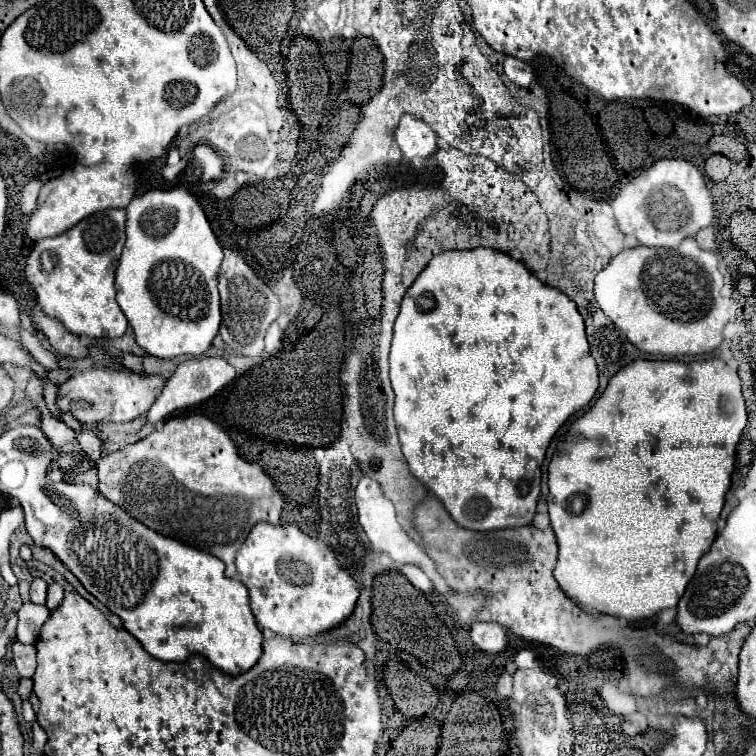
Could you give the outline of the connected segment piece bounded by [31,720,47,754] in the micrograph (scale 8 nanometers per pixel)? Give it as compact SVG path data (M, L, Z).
M37 720L31 724L31 730L33 730L33 748L41 754L41 752L43 752L43 746L45 746L45 742L47 742L47 736L45 736L43 728L37 724Z

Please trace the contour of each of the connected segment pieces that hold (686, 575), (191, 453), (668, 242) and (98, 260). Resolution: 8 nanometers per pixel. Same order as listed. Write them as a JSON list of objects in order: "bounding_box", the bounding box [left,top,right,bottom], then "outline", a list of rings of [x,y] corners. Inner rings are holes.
[{"bounding_box":[547,358,747,620],"outline":[[[639,358],[639,360],[631,362],[631,364],[627,364],[627,368],[621,368],[621,370],[609,380],[609,386],[605,388],[605,392],[601,394],[601,398],[599,398],[583,416],[579,416],[579,418],[571,424],[571,430],[561,438],[561,442],[557,444],[557,450],[553,452],[553,458],[551,458],[551,462],[549,462],[549,480],[547,480],[547,484],[549,484],[549,500],[547,500],[547,504],[549,504],[551,528],[553,528],[553,532],[555,532],[557,546],[559,546],[559,558],[557,558],[557,566],[555,566],[555,580],[559,582],[561,590],[565,592],[565,596],[571,598],[571,600],[575,600],[575,602],[579,604],[579,608],[583,608],[583,610],[585,610],[587,614],[591,614],[591,616],[609,614],[609,616],[625,618],[625,620],[643,620],[643,618],[655,616],[659,610],[675,608],[677,602],[679,602],[679,598],[681,598],[683,592],[685,592],[687,582],[693,578],[693,574],[695,574],[695,570],[697,570],[699,558],[711,548],[711,544],[713,544],[713,540],[715,540],[715,536],[717,536],[717,520],[719,520],[719,514],[721,514],[721,508],[723,508],[723,502],[725,502],[725,494],[727,494],[727,490],[729,490],[729,486],[731,486],[731,474],[733,474],[733,470],[735,470],[735,446],[737,446],[737,442],[739,442],[739,438],[741,438],[741,432],[743,432],[745,424],[747,424],[747,422],[745,422],[745,400],[743,400],[743,396],[741,396],[741,378],[739,378],[739,374],[737,374],[735,370],[731,370],[731,368],[729,368],[723,360],[719,360],[719,358],[693,360],[693,362],[689,362],[689,364],[685,364],[685,362],[675,362],[675,360],[671,362],[671,360],[643,360],[643,358]],[[577,498],[585,498],[585,508],[581,510],[581,514],[577,514]]]},{"bounding_box":[97,416,283,578],"outline":[[[187,416],[187,418],[169,418],[159,430],[141,438],[135,444],[123,446],[105,458],[97,460],[99,470],[99,492],[111,502],[125,508],[133,518],[145,526],[157,530],[163,536],[175,538],[183,544],[205,550],[225,564],[225,576],[235,578],[235,554],[237,548],[245,542],[249,530],[257,522],[279,524],[283,496],[275,488],[273,480],[263,472],[259,464],[243,460],[229,438],[229,434],[205,416]]]},{"bounding_box":[613,160,713,248],"outline":[[[659,160],[649,170],[643,170],[619,192],[613,210],[623,234],[635,234],[643,246],[653,248],[675,248],[681,240],[695,236],[713,222],[711,192],[703,174],[687,160]]]},{"bounding_box":[27,210,127,338],"outline":[[[103,210],[87,216],[71,230],[43,238],[27,258],[27,280],[39,304],[57,316],[65,328],[87,338],[119,338],[127,330],[127,318],[115,300],[115,268],[125,246],[125,210]]]}]

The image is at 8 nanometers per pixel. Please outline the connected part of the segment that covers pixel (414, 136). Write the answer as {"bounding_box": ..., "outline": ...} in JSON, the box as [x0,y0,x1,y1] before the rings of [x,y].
{"bounding_box":[395,114,437,162],"outline":[[[413,114],[401,116],[399,126],[395,130],[395,142],[399,144],[405,162],[427,160],[437,150],[435,132]]]}

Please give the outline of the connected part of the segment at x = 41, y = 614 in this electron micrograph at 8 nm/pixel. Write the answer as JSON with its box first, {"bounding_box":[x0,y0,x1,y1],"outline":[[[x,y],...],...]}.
{"bounding_box":[17,602,49,644],"outline":[[[25,602],[19,612],[19,624],[17,624],[17,640],[21,644],[35,644],[41,632],[41,626],[49,618],[47,606],[39,606],[33,602]]]}

